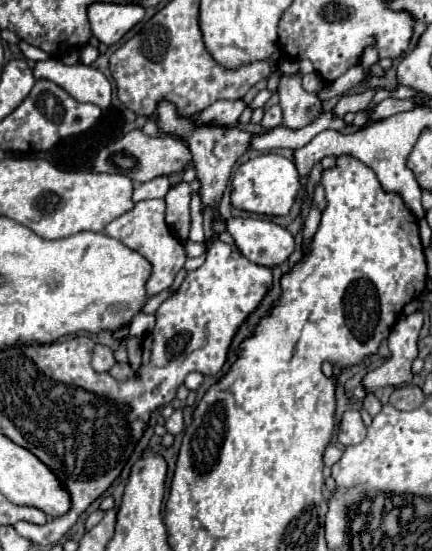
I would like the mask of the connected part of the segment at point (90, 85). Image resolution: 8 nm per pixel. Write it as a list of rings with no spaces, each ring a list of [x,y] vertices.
[[[59,59],[37,61],[33,67],[35,79],[47,79],[63,87],[73,99],[81,103],[93,103],[101,109],[107,109],[111,103],[111,85],[107,77],[87,65],[65,65]]]

